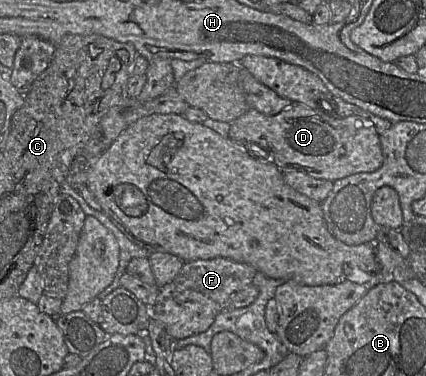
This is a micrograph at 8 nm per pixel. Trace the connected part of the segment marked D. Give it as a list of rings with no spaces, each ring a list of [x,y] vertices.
[[[300,103],[275,115],[249,109],[231,122],[228,136],[234,142],[253,142],[259,146],[257,150],[268,150],[270,161],[282,171],[300,171],[333,182],[359,172],[374,172],[384,161],[379,134],[366,119],[328,116]]]

